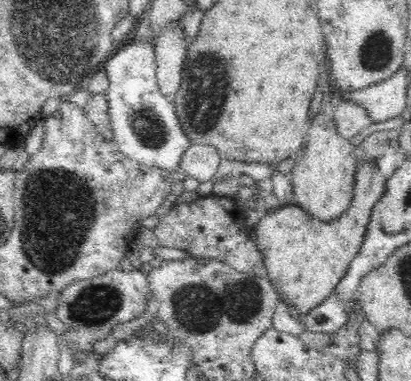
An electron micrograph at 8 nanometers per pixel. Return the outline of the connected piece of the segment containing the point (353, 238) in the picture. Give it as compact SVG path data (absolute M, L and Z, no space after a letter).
M363 160L357 162L352 204L340 218L321 222L294 204L264 211L262 220L255 226L256 243L270 281L283 303L297 308L300 314L307 314L336 291L341 278L347 274L351 260L363 246L372 211L385 194L385 182L387 179L375 161Z

